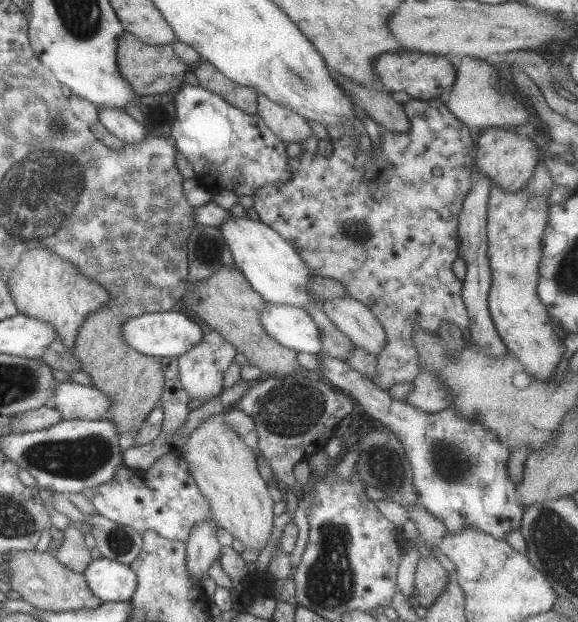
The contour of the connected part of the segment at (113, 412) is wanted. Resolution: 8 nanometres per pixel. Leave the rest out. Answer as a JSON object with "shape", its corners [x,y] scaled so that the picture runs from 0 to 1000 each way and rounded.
{"shape":[[[187,494],[152,506],[137,526],[125,569],[137,590],[154,603],[157,621],[185,640],[185,669],[202,698],[234,693],[247,682],[254,666],[277,645],[282,622],[279,588],[270,576],[247,571],[216,553],[209,523],[216,516]]]}

